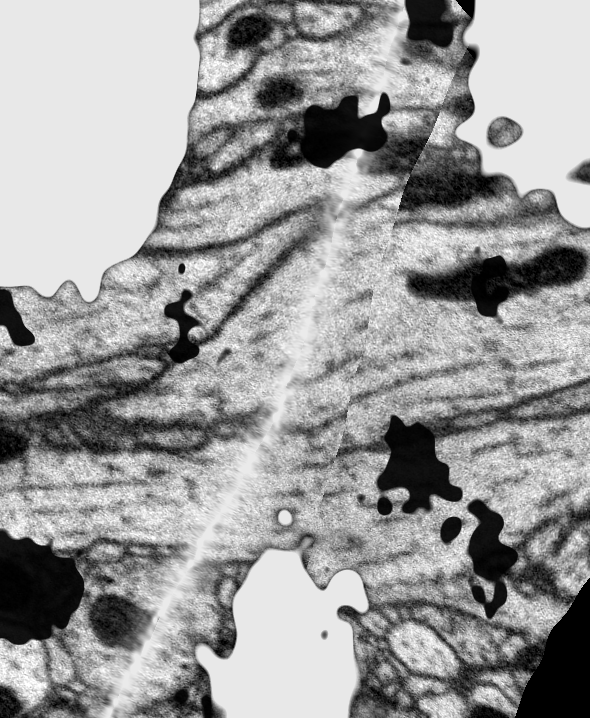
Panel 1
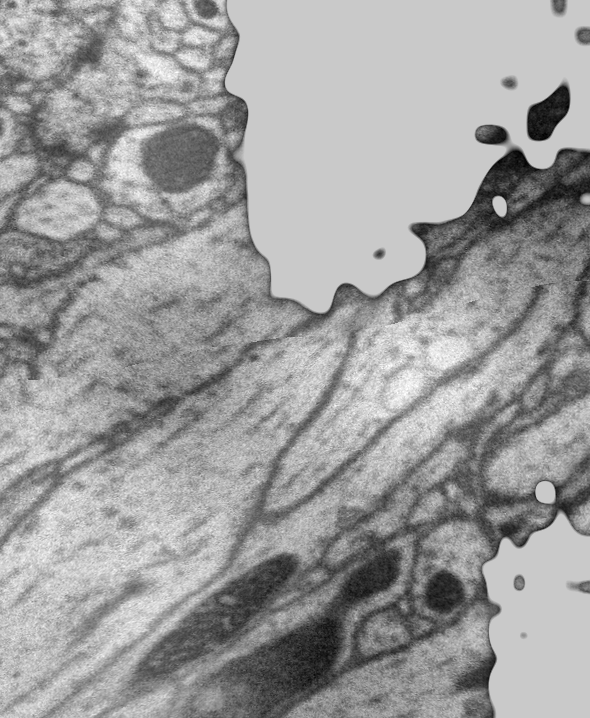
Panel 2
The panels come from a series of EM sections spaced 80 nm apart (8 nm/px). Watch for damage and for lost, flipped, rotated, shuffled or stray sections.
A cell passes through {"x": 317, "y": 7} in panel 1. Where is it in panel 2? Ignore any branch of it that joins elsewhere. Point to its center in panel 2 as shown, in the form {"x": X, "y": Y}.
{"x": 386, "y": 632}

